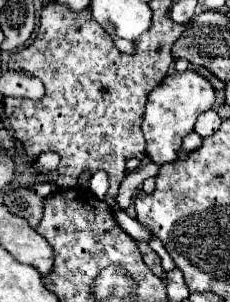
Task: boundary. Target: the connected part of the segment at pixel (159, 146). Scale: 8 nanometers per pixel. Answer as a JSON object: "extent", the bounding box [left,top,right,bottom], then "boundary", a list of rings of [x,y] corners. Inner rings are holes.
{"extent":[142,71,214,165],"boundary":[[[184,71],[184,73],[174,73],[170,77],[166,77],[162,81],[162,85],[158,85],[146,103],[146,115],[144,115],[144,123],[142,123],[142,133],[146,137],[146,155],[152,163],[156,165],[164,165],[164,163],[172,163],[178,159],[178,151],[182,147],[182,139],[192,133],[196,117],[206,111],[212,109],[214,103],[214,89],[212,85],[200,77],[194,71]]]}

